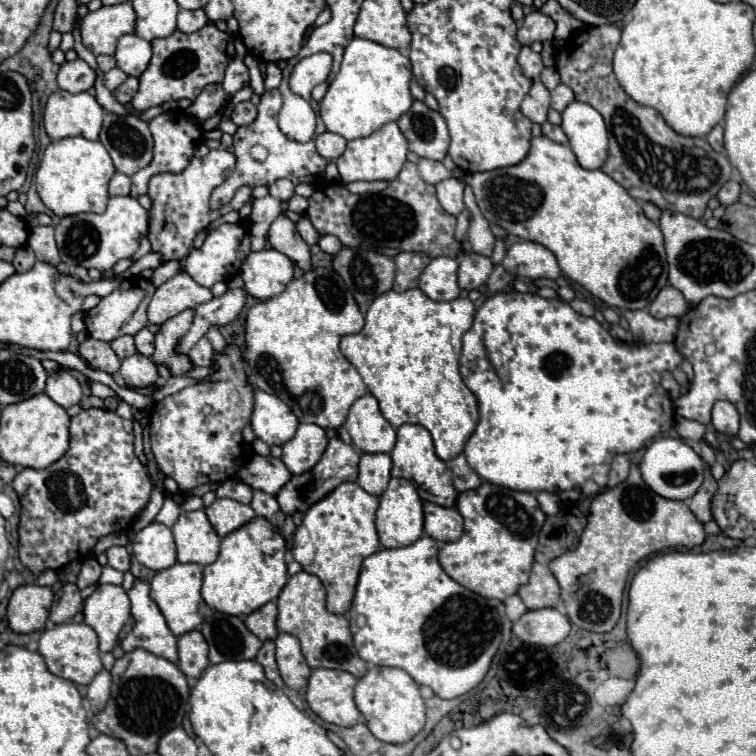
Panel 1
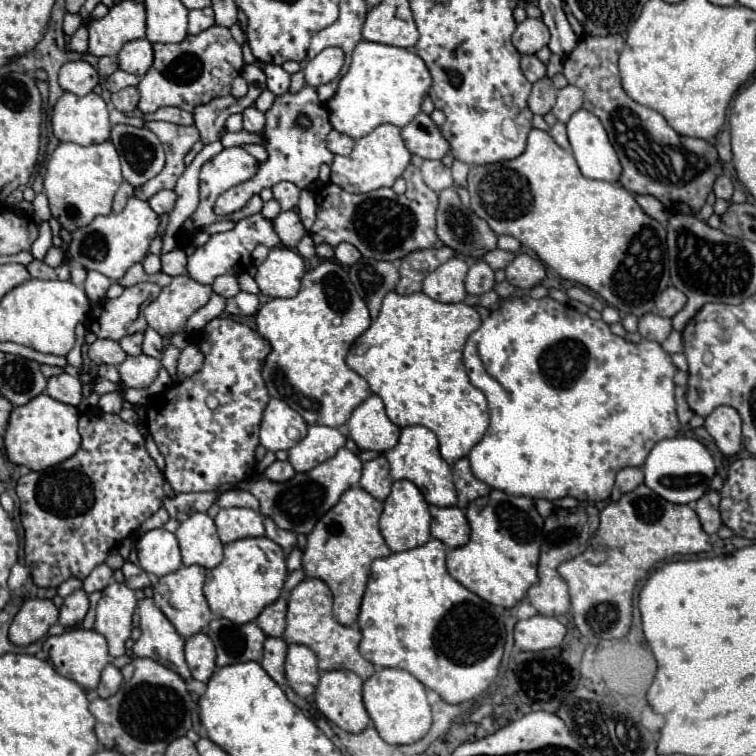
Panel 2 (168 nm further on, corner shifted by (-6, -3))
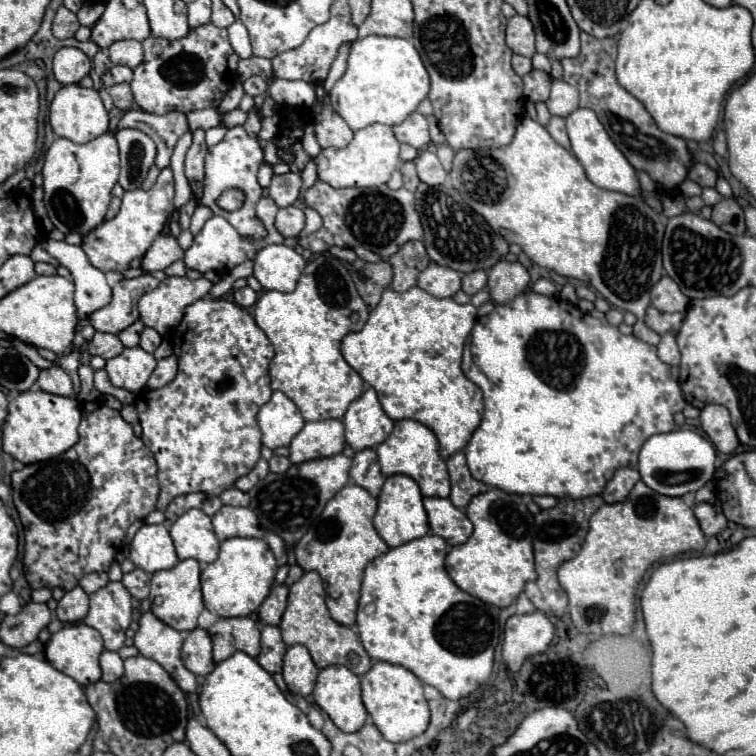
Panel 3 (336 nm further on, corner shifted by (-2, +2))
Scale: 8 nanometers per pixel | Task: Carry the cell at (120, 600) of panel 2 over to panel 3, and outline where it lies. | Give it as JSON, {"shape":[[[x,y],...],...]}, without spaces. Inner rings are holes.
{"shape":[[[108,582],[104,588],[100,588],[98,592],[90,594],[90,610],[88,616],[84,618],[84,622],[92,628],[96,628],[102,638],[104,638],[104,646],[112,652],[118,652],[124,646],[126,640],[126,630],[130,628],[132,622],[132,604],[130,604],[132,596],[126,590],[126,586],[122,582]]]}

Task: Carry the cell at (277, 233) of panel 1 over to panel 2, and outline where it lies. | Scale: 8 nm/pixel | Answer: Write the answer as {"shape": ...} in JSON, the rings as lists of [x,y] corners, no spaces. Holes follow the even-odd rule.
{"shape":[[[284,211],[274,219],[274,229],[278,233],[278,237],[282,239],[282,243],[290,249],[296,249],[296,245],[300,243],[300,239],[306,235],[306,229],[298,217],[298,213],[294,211]]]}

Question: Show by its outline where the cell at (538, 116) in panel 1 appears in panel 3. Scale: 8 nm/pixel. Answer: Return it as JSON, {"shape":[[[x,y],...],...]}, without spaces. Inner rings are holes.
{"shape":[[[532,70],[524,76],[524,96],[534,104],[546,102],[550,96],[550,84],[552,84],[552,78],[548,72]]]}

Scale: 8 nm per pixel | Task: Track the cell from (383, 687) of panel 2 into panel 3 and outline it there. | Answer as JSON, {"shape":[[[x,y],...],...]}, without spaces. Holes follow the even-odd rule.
{"shape":[[[376,662],[362,678],[362,702],[366,706],[366,722],[374,724],[382,736],[386,736],[388,742],[400,744],[408,742],[410,738],[422,734],[428,728],[430,722],[430,710],[428,700],[422,692],[422,682],[404,666],[388,664],[388,662]]]}

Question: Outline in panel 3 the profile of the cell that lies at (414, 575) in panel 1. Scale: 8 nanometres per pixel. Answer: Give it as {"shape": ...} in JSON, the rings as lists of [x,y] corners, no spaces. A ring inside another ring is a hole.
{"shape":[[[426,534],[374,558],[364,572],[356,626],[360,642],[372,660],[400,664],[414,672],[424,684],[434,686],[442,696],[460,700],[490,678],[494,648],[500,640],[500,624],[490,604],[466,594],[450,580],[444,568],[446,552],[448,544],[440,536]]]}

